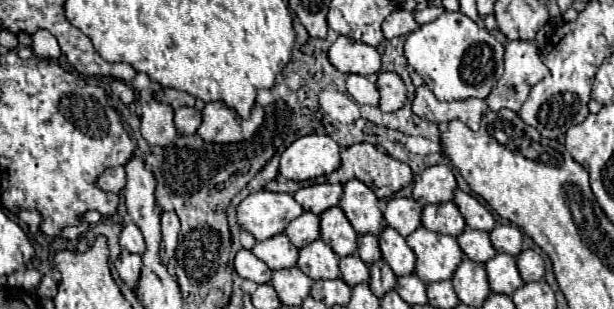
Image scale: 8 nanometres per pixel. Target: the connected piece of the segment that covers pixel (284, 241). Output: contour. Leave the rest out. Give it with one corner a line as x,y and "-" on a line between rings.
285,233
259,241
253,247
253,255
259,257
269,269
289,269
297,263
297,247
291,245

